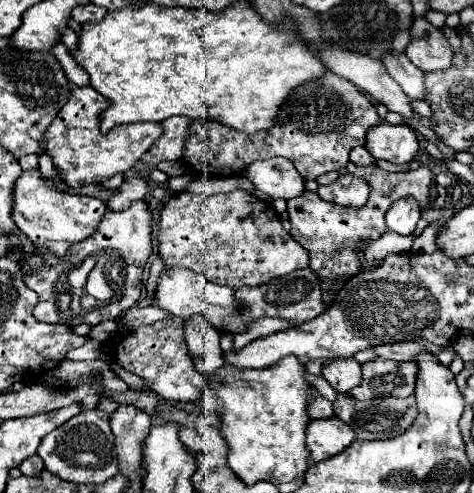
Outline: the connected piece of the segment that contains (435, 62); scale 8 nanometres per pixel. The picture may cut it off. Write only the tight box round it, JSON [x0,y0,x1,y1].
[405,17,453,71]

